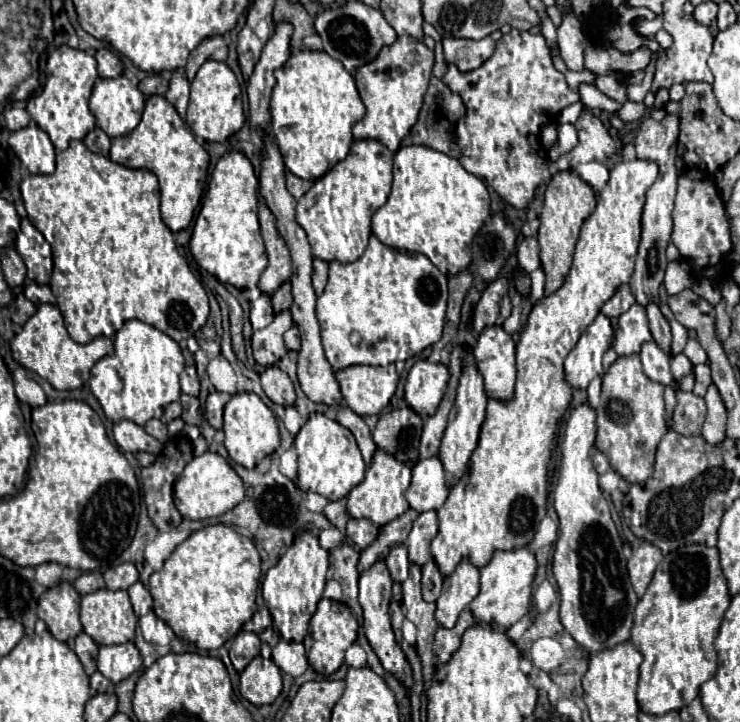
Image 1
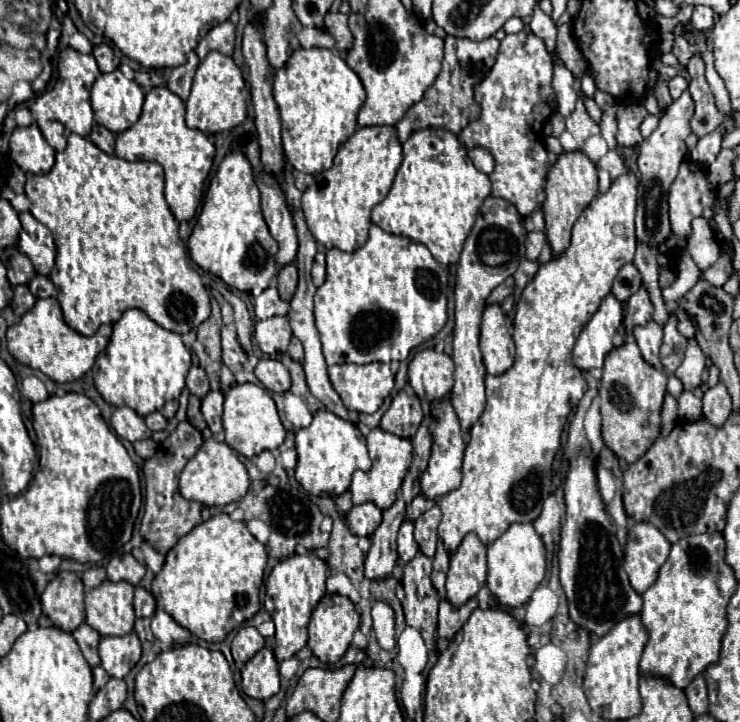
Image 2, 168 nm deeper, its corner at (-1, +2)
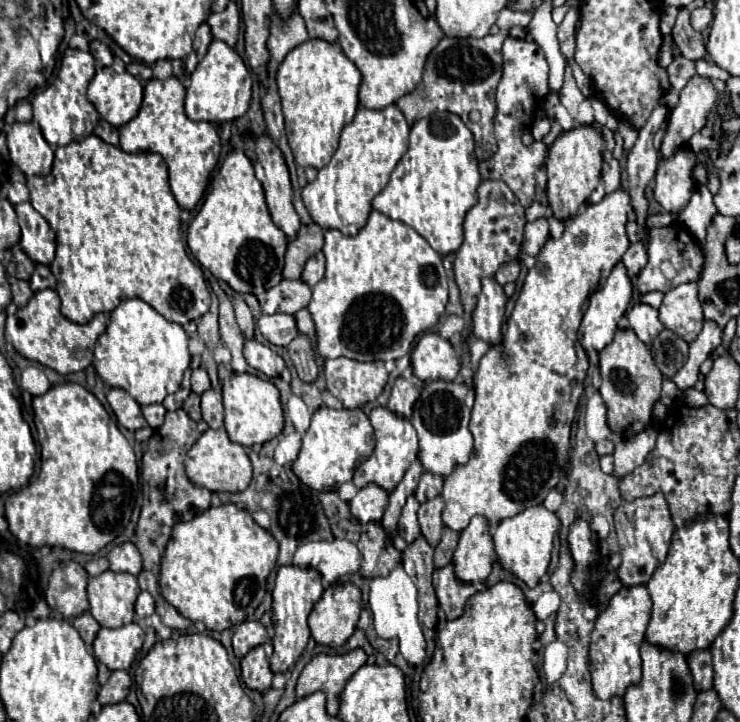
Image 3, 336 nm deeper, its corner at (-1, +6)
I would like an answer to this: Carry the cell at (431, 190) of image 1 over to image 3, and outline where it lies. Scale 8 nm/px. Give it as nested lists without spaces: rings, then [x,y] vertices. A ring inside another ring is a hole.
[[[443,113],[443,121],[425,117],[411,127],[409,151],[393,169],[387,187],[373,199],[373,209],[413,227],[439,255],[455,253],[463,243],[465,213],[475,205],[481,181],[473,135],[463,121],[453,113]]]

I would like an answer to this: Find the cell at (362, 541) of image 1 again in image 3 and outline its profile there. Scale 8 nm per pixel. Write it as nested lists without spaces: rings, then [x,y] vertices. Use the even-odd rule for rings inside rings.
[[[377,485],[363,487],[351,501],[351,513],[359,523],[379,523],[383,511],[387,509],[389,493]]]

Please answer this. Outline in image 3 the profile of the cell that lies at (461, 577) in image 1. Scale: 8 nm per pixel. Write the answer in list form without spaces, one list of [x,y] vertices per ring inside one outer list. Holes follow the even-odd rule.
[[[473,517],[469,527],[461,531],[459,545],[453,555],[455,575],[463,583],[485,583],[495,561],[493,539],[485,517]]]

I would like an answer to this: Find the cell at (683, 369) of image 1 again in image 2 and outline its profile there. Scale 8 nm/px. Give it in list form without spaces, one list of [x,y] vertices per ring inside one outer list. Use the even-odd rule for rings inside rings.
[[[689,339],[687,351],[685,351],[685,359],[681,363],[681,367],[675,371],[675,377],[681,379],[685,391],[693,391],[695,387],[701,385],[701,377],[707,365],[707,357],[701,351],[699,343],[695,339]]]

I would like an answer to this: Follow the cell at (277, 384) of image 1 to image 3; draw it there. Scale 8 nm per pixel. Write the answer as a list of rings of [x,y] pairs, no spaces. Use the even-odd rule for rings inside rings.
[[[245,341],[245,357],[253,369],[261,371],[267,377],[279,377],[285,369],[285,361],[267,345],[261,345],[257,341]]]

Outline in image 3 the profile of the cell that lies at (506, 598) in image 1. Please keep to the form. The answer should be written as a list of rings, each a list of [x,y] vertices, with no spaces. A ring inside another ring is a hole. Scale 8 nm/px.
[[[543,505],[529,507],[515,517],[503,519],[493,533],[495,555],[497,555],[499,565],[503,569],[511,571],[527,587],[535,587],[539,583],[539,579],[547,573],[551,549],[553,549],[553,537],[557,533],[557,527],[559,527],[559,519],[555,517],[555,513],[547,511]]]

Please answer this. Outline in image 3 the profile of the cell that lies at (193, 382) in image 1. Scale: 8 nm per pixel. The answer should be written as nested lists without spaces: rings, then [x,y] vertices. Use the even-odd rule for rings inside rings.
[[[203,367],[193,369],[193,375],[191,375],[191,389],[193,389],[197,395],[201,395],[201,393],[205,393],[209,387],[211,387],[211,383],[209,383],[207,371],[205,371]]]

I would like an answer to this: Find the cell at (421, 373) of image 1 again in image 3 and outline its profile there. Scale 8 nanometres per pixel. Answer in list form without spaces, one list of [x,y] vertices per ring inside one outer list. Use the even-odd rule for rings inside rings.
[[[425,333],[413,353],[411,353],[411,367],[415,377],[421,381],[453,381],[459,375],[459,355],[453,345],[439,337],[437,333]]]

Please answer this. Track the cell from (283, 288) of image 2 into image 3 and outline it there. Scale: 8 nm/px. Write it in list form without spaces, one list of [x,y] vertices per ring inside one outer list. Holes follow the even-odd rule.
[[[301,225],[297,239],[287,245],[283,279],[301,279],[303,265],[323,247],[323,229],[319,225]]]

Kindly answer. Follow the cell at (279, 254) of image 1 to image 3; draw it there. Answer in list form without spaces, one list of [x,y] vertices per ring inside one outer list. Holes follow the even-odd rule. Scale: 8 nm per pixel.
[[[267,135],[257,139],[255,153],[255,175],[263,185],[271,219],[287,235],[287,239],[293,241],[297,237],[301,223],[293,209],[293,191],[283,155]]]

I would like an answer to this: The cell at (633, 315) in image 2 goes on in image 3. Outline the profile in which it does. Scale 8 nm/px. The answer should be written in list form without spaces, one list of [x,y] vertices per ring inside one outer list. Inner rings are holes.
[[[679,223],[663,227],[663,229],[651,229],[651,241],[647,245],[647,255],[649,255],[649,261],[637,277],[637,291],[641,295],[649,291],[671,291],[679,283],[697,281],[703,269],[703,253],[697,241]]]

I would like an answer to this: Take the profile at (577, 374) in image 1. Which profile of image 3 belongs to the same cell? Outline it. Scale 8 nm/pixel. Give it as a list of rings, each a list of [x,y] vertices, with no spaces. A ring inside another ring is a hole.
[[[617,263],[611,271],[611,275],[607,277],[605,285],[595,291],[589,299],[589,307],[583,315],[583,321],[581,321],[581,327],[577,331],[577,337],[579,337],[579,343],[583,345],[583,349],[587,353],[591,351],[601,351],[605,349],[611,341],[613,341],[613,335],[617,331],[617,321],[625,315],[625,311],[629,309],[629,303],[631,303],[631,295],[633,295],[633,287],[631,287],[631,279],[623,267],[623,263]]]

